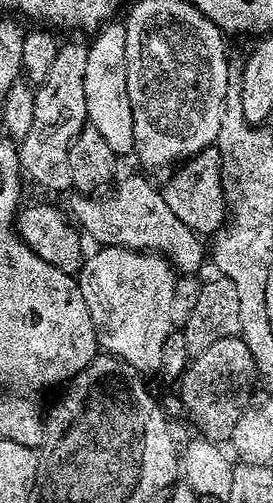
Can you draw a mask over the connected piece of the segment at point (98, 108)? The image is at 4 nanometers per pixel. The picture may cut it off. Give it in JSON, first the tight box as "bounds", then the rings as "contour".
{"bounds":[87,22,135,158],"contour":[[[108,22],[94,33],[95,41],[90,41],[87,49],[87,119],[90,127],[101,133],[101,138],[109,142],[119,158],[130,153],[135,146],[133,110],[129,106],[127,85],[126,33],[126,23]]]}

